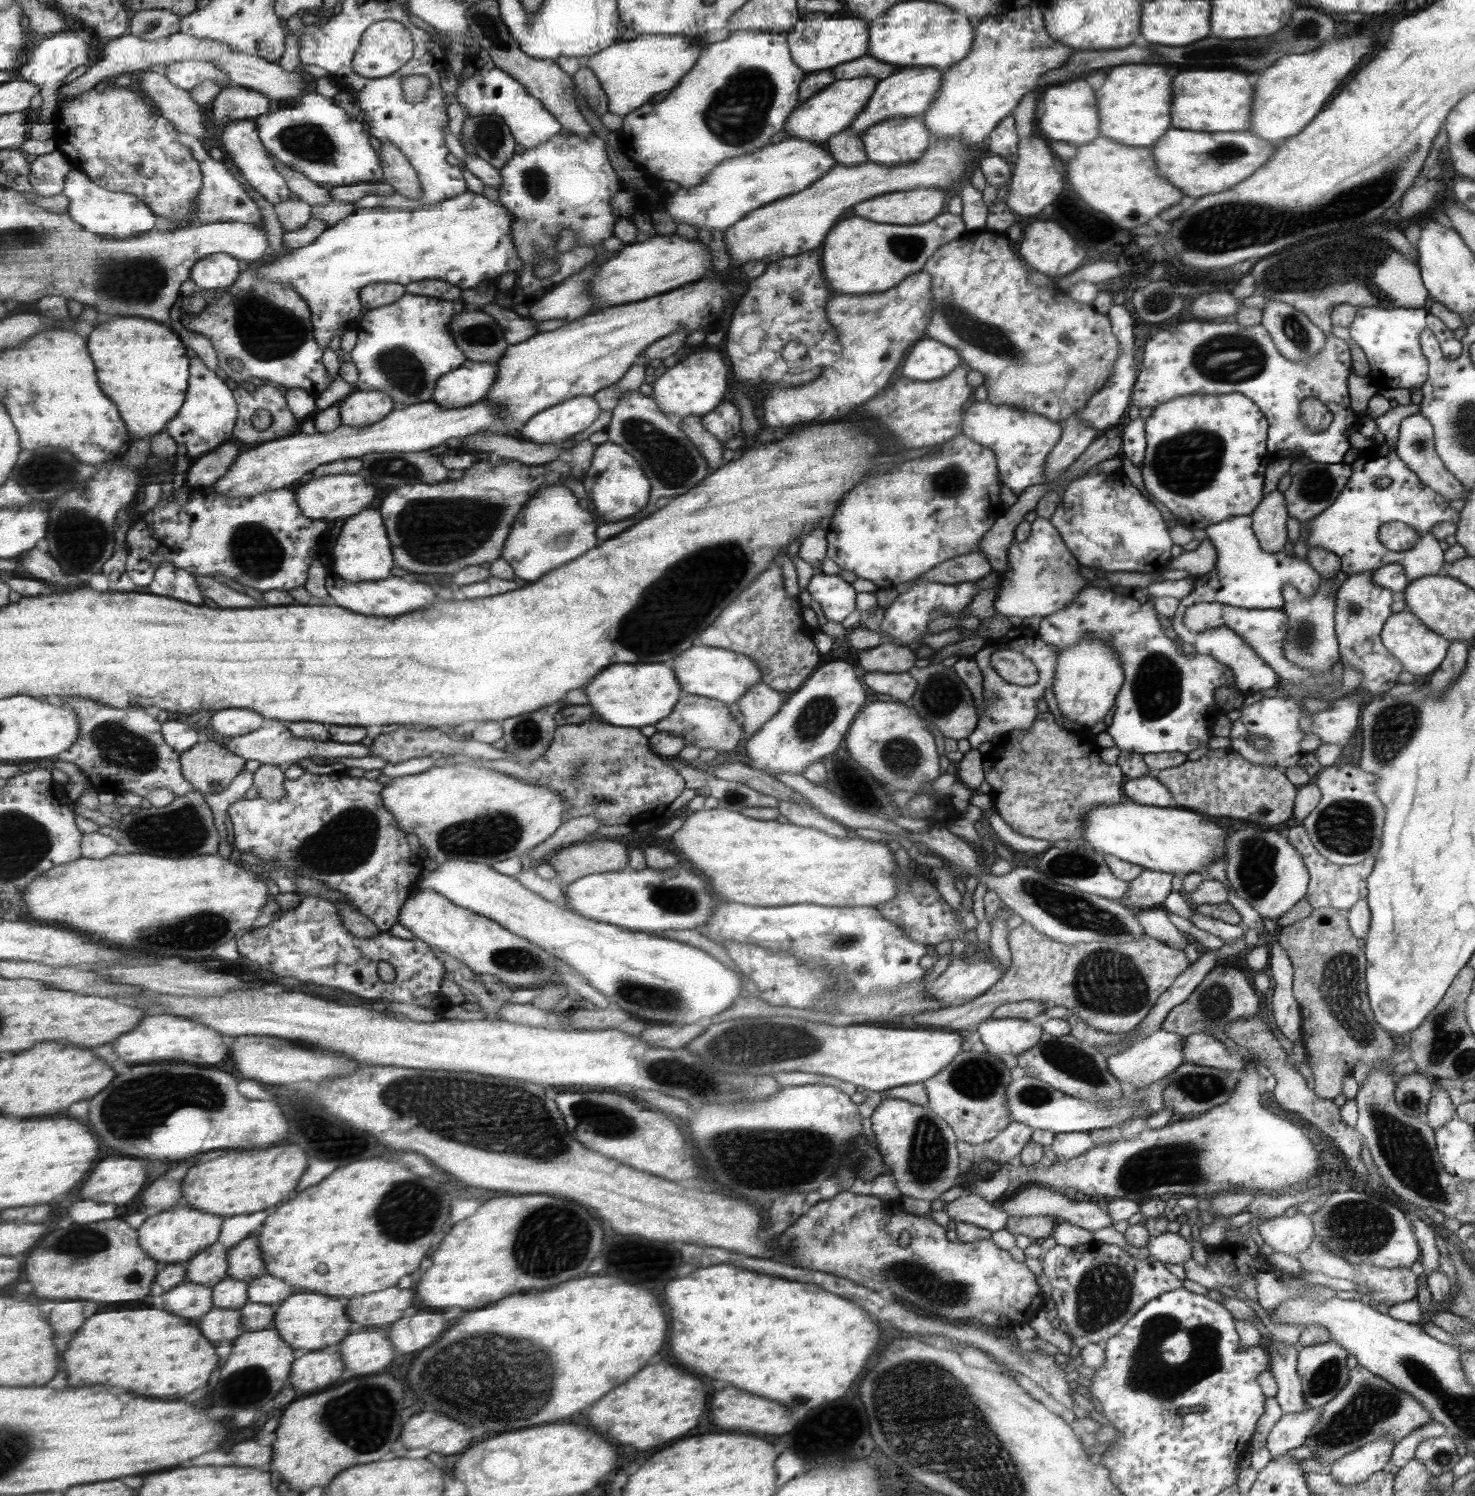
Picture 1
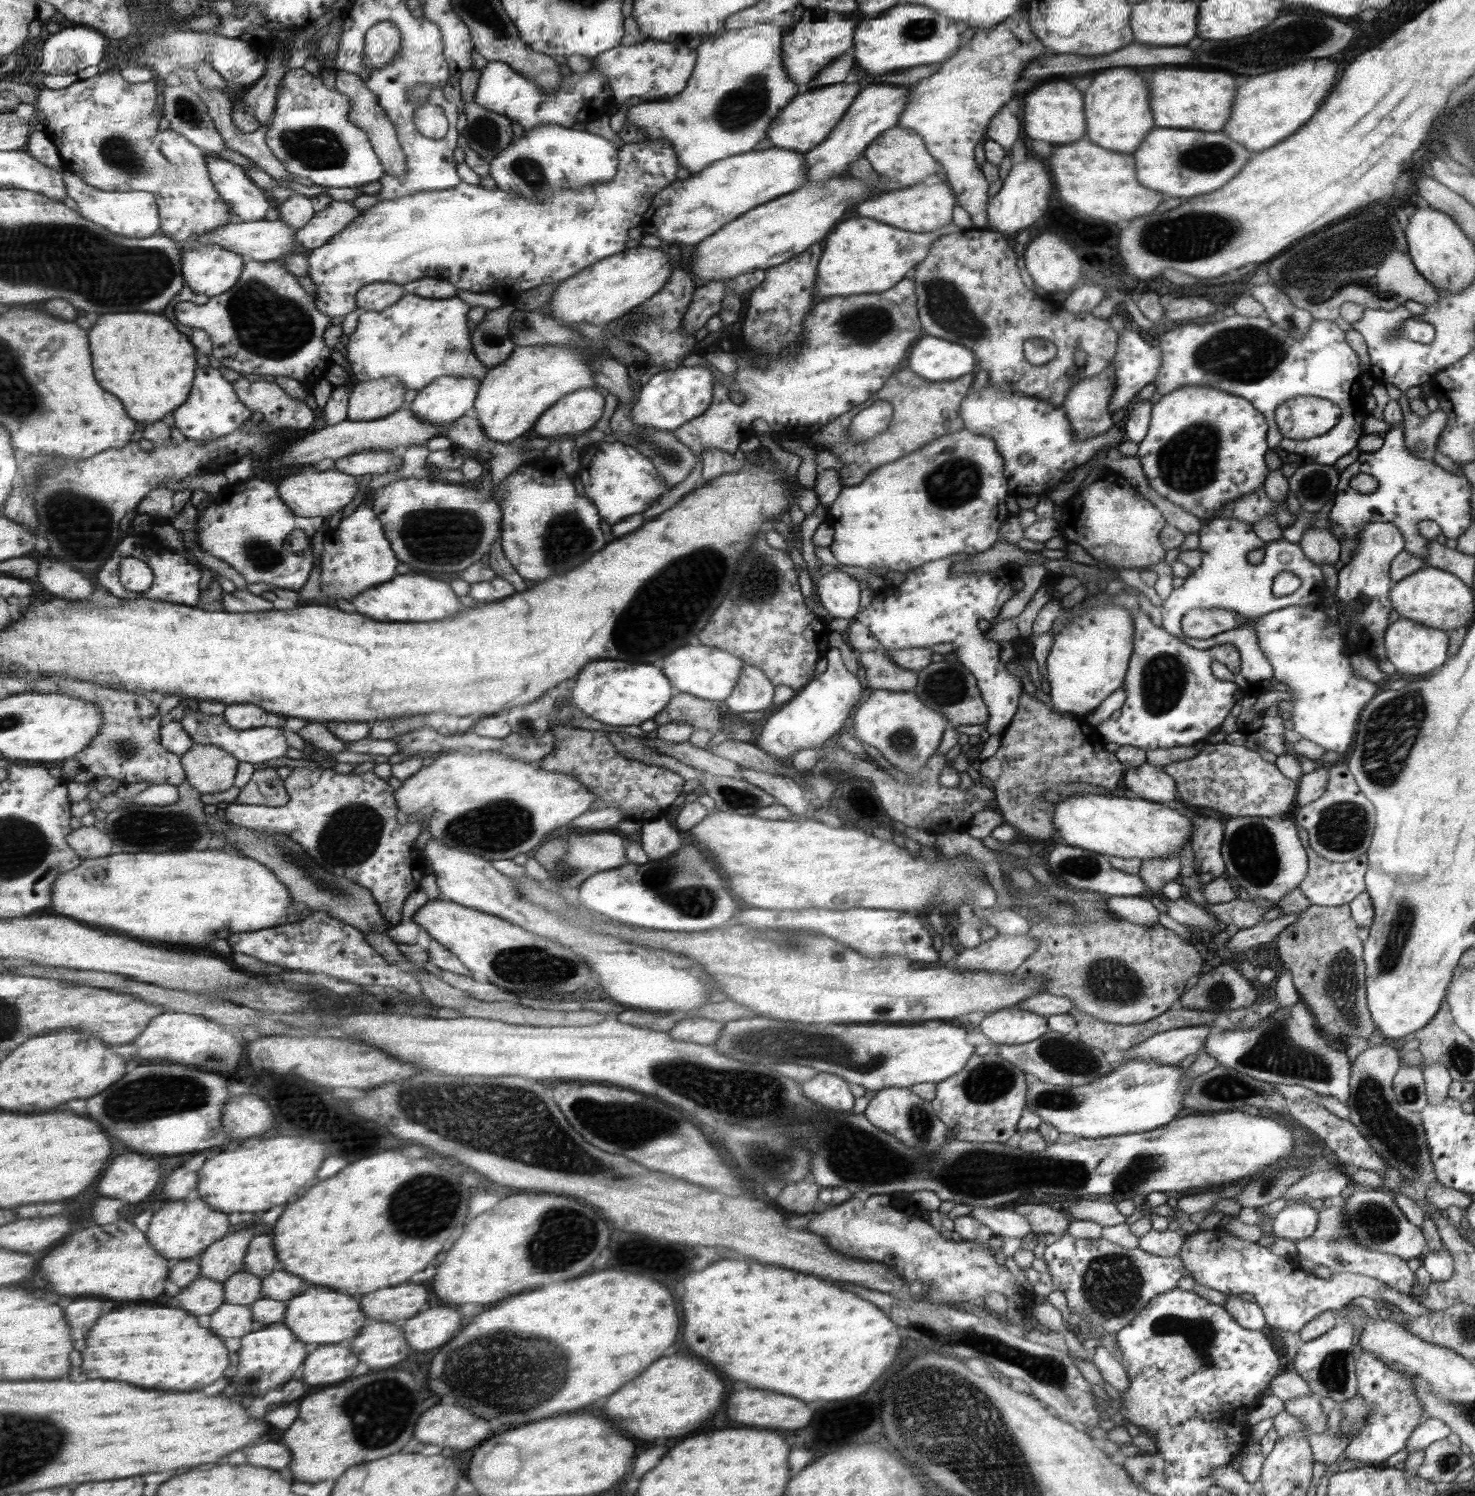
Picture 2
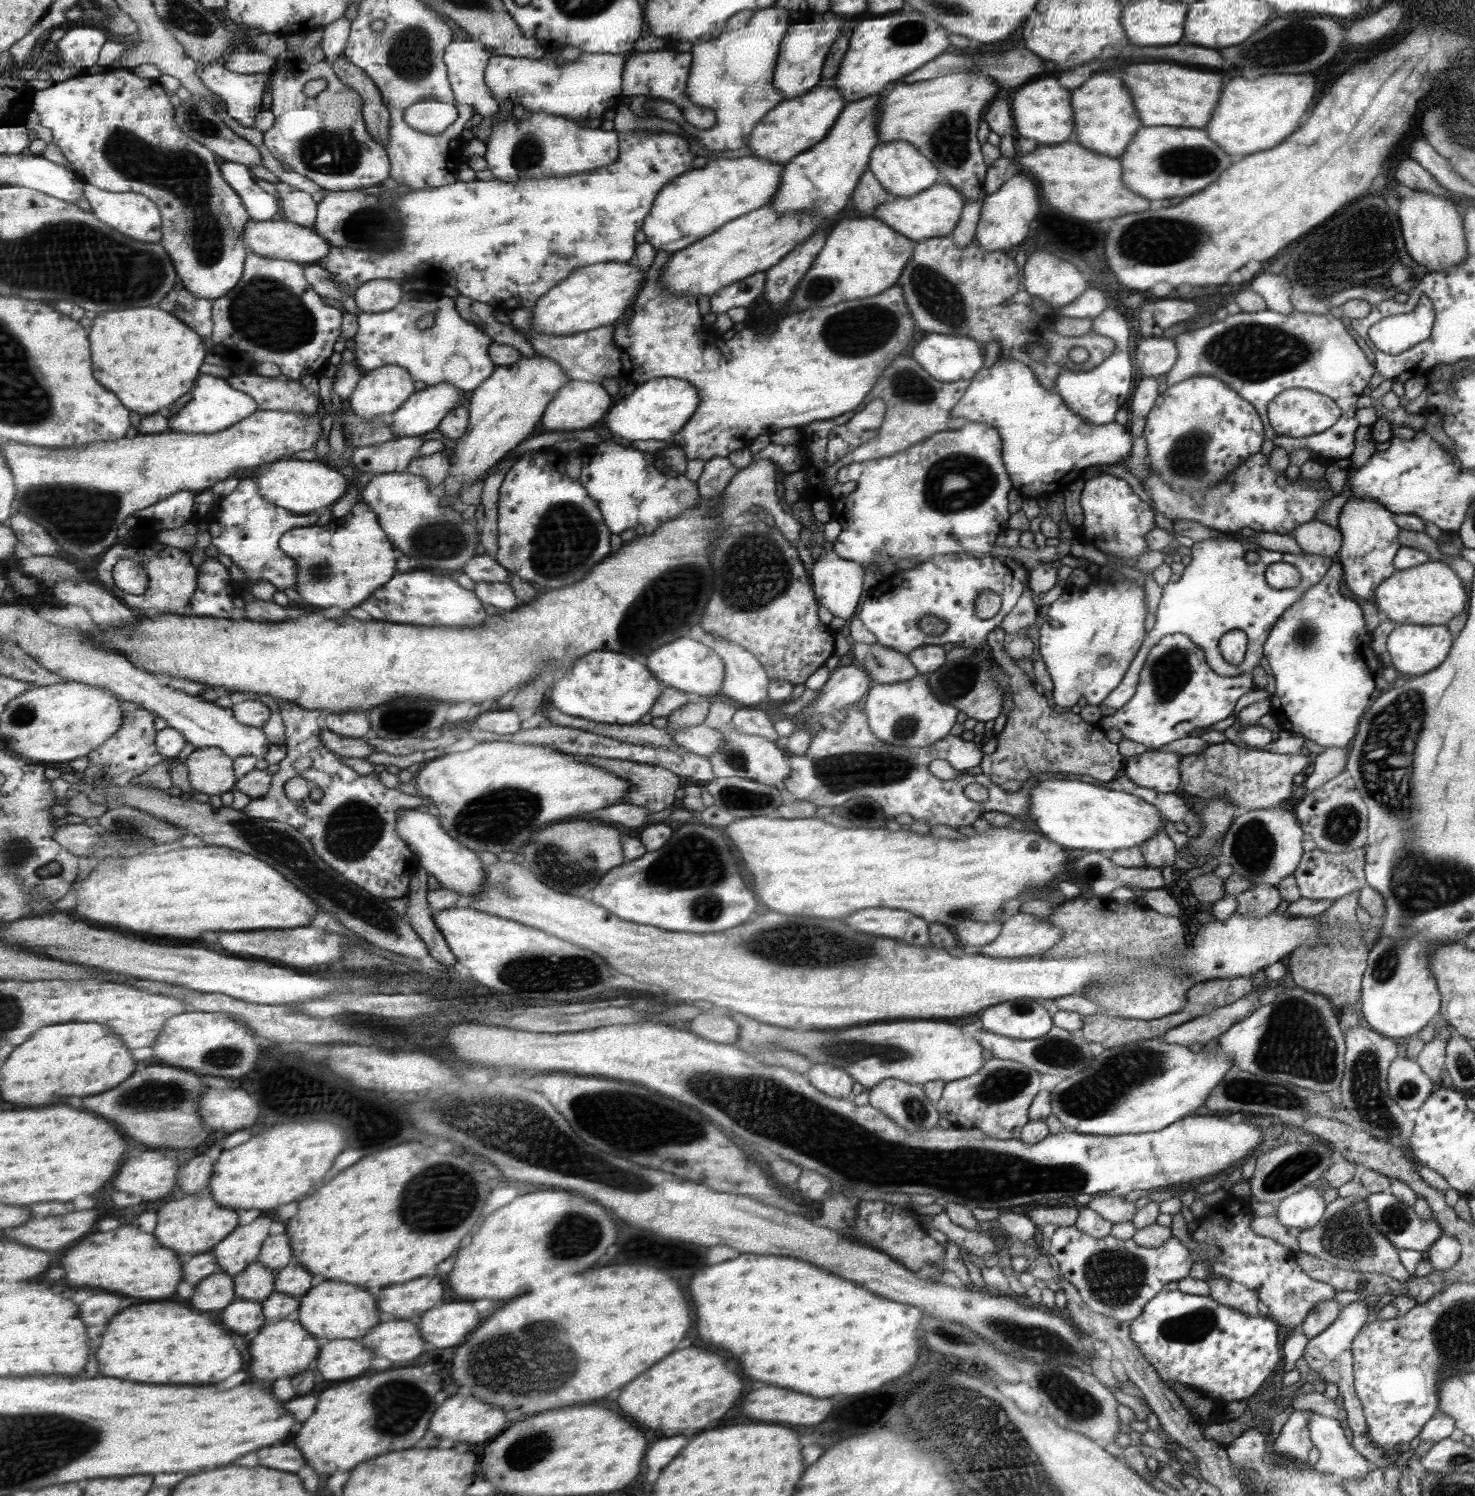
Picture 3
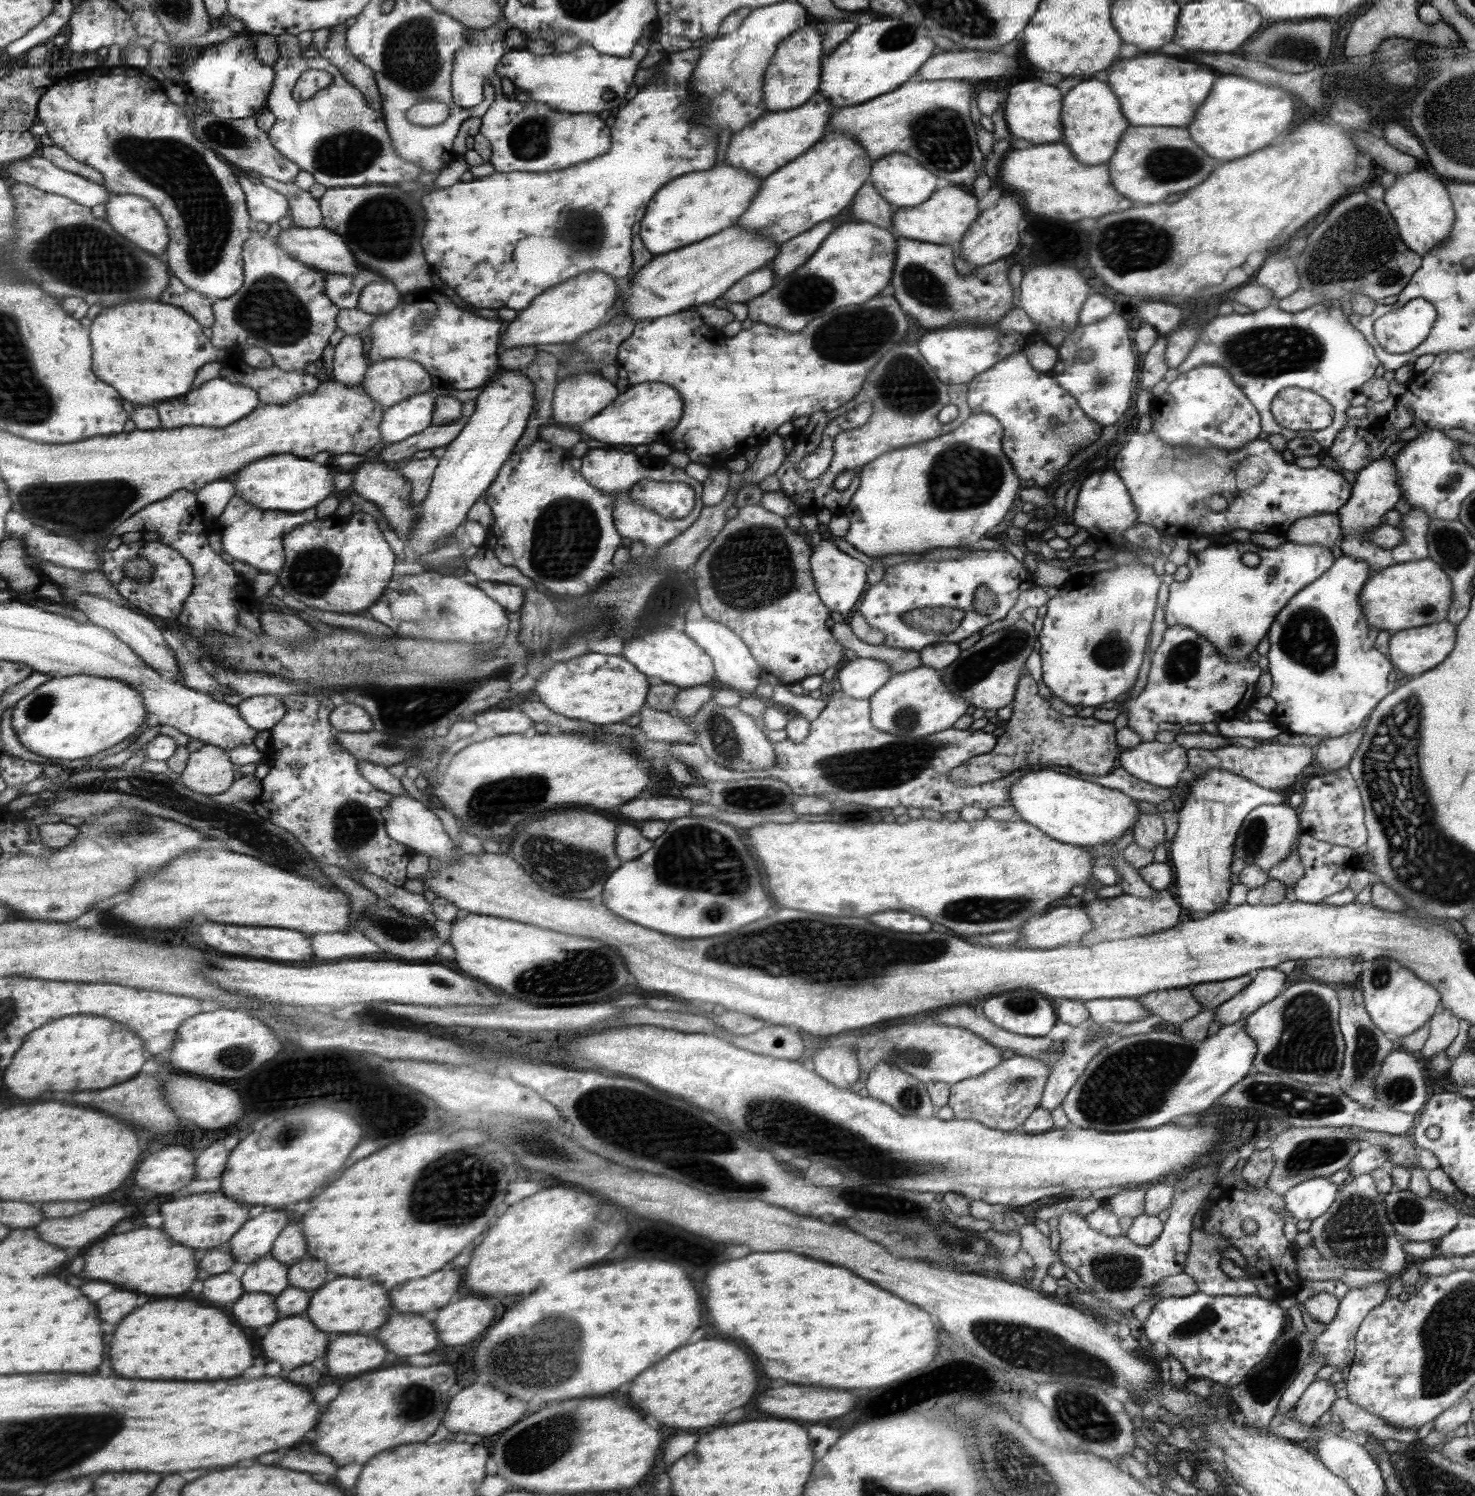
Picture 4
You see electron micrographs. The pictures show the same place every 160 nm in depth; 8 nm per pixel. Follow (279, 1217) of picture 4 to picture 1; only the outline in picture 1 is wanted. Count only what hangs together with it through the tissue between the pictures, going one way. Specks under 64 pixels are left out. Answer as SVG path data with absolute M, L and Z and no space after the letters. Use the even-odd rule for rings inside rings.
M219 1241L210 1246L209 1250L199 1253L189 1261L186 1280L209 1288L217 1286L228 1276L228 1250Z

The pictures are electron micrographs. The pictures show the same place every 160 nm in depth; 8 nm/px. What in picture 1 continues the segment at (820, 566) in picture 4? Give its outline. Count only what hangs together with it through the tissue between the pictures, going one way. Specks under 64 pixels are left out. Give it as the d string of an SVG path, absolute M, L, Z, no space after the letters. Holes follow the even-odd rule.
M823 572L813 574L806 586L813 602L819 604L821 612L829 622L841 623L849 612L853 612L853 588L838 575Z

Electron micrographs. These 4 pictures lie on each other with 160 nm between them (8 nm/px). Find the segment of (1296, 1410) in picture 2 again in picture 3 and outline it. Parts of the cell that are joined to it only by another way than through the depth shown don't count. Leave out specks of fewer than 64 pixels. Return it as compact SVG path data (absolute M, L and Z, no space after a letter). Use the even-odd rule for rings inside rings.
M1317 1413L1308 1414L1308 1434L1310 1435L1312 1446L1319 1452L1319 1460L1315 1463L1312 1470L1330 1472L1335 1479L1358 1479L1367 1474L1372 1467L1369 1462L1361 1455L1357 1454L1354 1447L1345 1439L1343 1429L1339 1425L1339 1420L1326 1417Z

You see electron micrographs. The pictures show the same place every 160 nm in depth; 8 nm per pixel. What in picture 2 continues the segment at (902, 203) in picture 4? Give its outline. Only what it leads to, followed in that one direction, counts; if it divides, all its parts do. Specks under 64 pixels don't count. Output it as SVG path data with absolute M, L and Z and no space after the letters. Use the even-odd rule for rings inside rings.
M897 125L876 136L862 155L869 161L869 164L879 176L887 177L890 182L893 182L894 188L895 184L906 187L925 182L935 168L935 160L928 153L921 135L914 130L904 129Z

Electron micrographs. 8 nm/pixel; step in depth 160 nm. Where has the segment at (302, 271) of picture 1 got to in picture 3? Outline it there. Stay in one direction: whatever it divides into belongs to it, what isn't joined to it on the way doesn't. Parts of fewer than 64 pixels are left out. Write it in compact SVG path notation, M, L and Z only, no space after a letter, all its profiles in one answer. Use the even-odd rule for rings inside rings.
M632 130L619 134L620 159L597 172L585 172L583 176L574 174L565 180L533 178L529 182L503 182L497 178L475 182L458 180L449 186L409 192L397 202L397 208L401 210L400 220L405 222L399 250L379 254L377 251L335 247L319 265L329 270L344 294L355 294L362 285L376 280L421 278L423 281L427 278L435 284L453 286L461 295L490 304L495 310L533 309L542 296L571 277L577 269L609 262L631 263L638 248L635 236L651 214L661 188L693 170L691 162L695 160L695 154L691 152L691 146L675 133L652 134L651 131L647 134L642 130Z

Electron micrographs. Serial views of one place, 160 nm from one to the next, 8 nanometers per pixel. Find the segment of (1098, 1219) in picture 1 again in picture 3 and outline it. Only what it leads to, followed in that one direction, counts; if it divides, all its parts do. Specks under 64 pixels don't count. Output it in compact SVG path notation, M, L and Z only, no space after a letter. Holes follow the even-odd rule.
M1107 1196L1093 1198L1085 1205L1087 1209L1099 1214L1101 1219L1113 1224L1129 1222L1136 1213L1134 1202L1125 1201L1124 1197Z

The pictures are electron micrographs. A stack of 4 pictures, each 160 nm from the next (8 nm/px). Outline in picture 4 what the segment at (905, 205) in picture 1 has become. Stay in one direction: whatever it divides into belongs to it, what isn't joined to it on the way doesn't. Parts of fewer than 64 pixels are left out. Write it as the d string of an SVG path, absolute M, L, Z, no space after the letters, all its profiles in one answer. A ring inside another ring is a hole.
M944 183L923 204L895 209L890 222L891 231L897 237L914 241L936 245L956 245L979 214L979 202L975 197L965 193L958 186Z

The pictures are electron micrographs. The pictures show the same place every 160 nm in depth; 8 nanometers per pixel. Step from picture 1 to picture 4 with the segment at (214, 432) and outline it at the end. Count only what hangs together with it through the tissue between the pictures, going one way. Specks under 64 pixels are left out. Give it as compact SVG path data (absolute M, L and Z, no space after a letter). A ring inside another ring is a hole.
M216 377L211 382L203 384L201 390L195 390L193 394L183 398L175 398L169 402L159 404L159 414L163 429L183 428L184 426L212 426L213 428L225 428L234 422L248 417L261 405L260 395L257 391L243 385L231 384L223 378Z

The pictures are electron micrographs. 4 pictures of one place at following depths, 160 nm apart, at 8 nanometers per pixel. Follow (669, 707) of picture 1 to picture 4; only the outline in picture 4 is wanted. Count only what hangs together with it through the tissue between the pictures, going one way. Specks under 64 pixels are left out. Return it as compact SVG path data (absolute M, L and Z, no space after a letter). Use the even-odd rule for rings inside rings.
M585 653L566 663L554 663L535 683L534 699L545 703L557 714L599 726L611 725L625 723L627 718L639 715L648 704L653 683L623 654Z

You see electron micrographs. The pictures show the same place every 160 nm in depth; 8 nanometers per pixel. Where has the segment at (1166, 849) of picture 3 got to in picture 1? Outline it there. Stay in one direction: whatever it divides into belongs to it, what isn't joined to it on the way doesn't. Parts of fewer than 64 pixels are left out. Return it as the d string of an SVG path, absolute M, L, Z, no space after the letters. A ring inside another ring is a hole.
M1143 869L1137 879L1129 882L1128 892L1117 899L1128 909L1160 908L1170 893L1173 875Z

